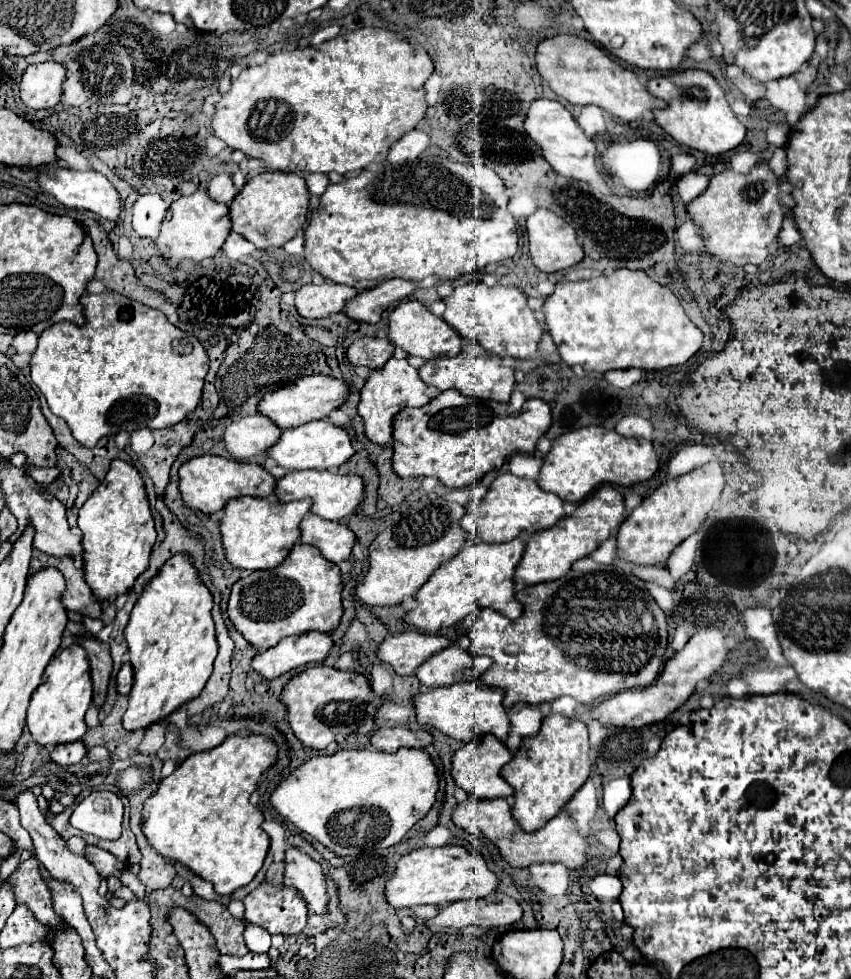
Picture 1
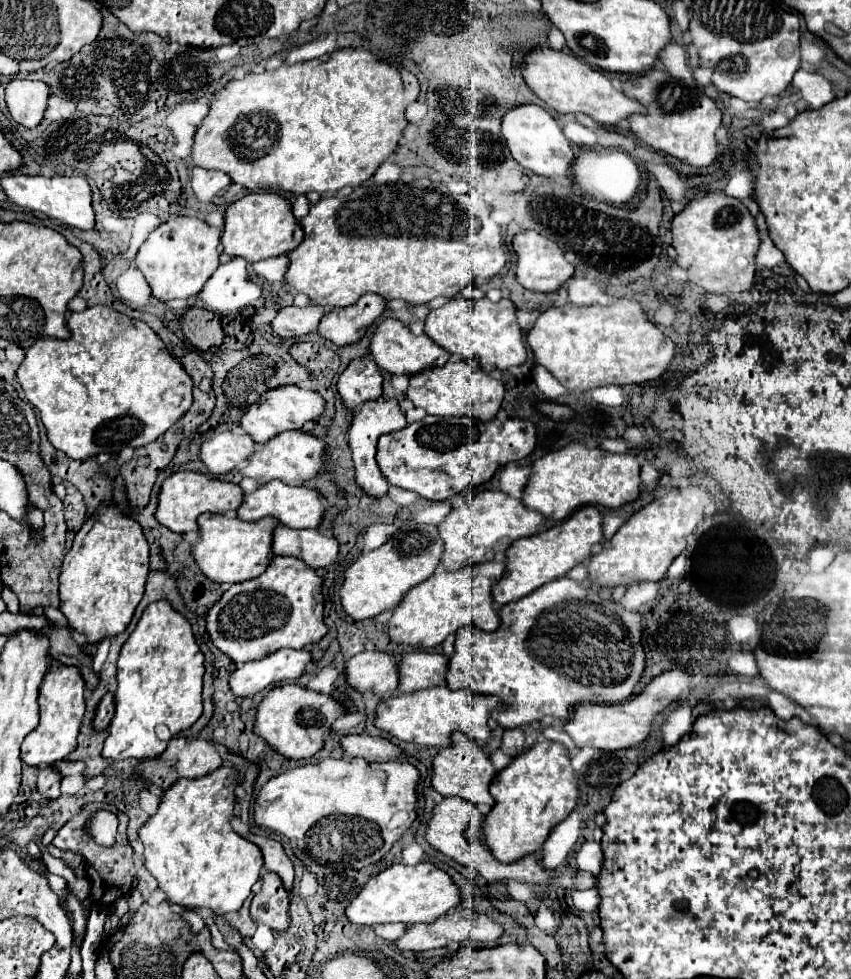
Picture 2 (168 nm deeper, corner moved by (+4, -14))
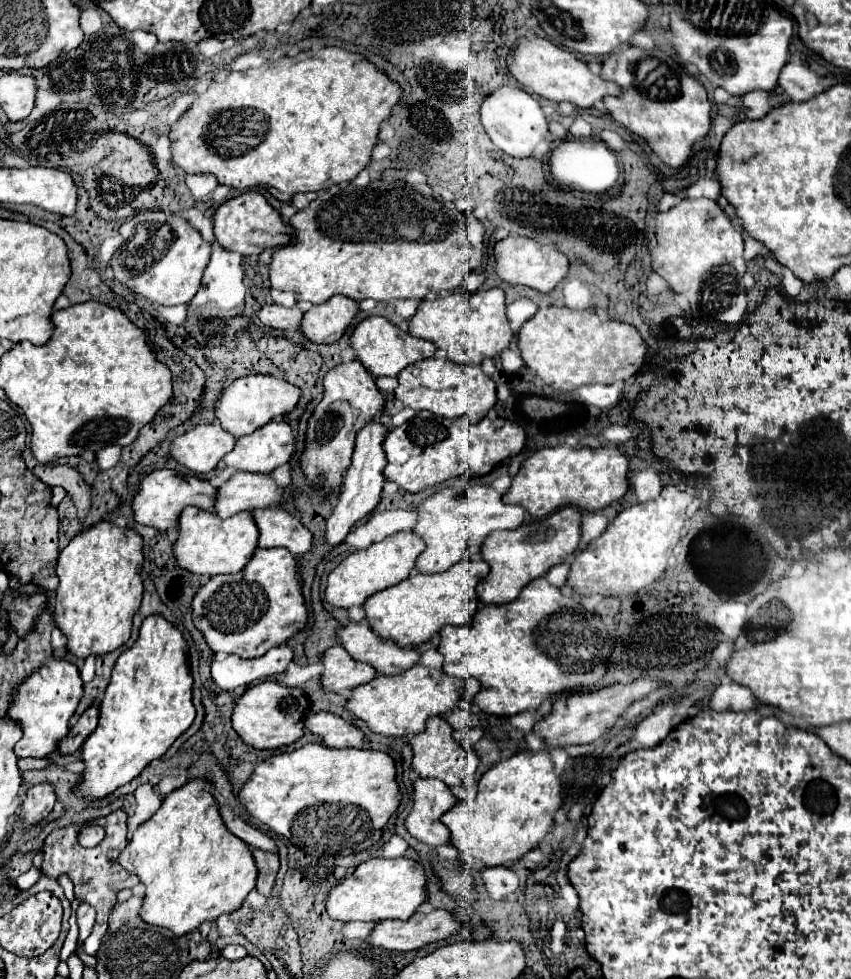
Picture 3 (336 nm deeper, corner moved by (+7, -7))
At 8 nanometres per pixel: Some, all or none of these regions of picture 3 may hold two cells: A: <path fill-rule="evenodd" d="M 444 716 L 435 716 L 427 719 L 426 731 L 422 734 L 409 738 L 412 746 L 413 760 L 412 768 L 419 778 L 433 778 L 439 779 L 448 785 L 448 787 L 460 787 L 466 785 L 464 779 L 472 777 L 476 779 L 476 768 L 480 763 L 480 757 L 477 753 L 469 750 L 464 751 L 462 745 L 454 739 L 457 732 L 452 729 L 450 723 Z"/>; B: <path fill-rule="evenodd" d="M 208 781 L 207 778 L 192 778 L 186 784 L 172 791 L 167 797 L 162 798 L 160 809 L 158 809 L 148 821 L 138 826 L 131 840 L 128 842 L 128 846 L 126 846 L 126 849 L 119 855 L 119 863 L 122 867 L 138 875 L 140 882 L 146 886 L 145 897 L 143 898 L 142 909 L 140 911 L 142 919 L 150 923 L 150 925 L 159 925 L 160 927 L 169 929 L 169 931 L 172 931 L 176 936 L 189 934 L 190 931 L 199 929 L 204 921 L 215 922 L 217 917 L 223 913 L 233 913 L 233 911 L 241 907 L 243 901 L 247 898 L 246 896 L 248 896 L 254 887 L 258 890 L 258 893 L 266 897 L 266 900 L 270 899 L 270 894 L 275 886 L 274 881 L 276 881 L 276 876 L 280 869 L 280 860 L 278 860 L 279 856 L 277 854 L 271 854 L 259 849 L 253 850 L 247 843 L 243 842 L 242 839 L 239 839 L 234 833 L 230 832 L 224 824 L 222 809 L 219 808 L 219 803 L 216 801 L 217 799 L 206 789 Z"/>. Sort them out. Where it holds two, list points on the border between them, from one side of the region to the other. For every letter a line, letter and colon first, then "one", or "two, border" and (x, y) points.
A: one
B: two, border (253, 850), (252, 853), (257, 868), (255, 886)

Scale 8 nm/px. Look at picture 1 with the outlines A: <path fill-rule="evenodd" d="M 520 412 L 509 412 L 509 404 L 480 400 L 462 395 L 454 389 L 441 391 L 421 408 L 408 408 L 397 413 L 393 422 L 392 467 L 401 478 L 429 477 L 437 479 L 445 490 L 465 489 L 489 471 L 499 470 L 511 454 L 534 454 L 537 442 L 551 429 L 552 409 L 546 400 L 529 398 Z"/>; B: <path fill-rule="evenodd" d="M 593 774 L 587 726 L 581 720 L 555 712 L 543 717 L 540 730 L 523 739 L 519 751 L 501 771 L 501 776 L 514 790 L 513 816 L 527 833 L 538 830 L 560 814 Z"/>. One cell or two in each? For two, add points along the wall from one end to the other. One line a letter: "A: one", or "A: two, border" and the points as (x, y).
A: one
B: one

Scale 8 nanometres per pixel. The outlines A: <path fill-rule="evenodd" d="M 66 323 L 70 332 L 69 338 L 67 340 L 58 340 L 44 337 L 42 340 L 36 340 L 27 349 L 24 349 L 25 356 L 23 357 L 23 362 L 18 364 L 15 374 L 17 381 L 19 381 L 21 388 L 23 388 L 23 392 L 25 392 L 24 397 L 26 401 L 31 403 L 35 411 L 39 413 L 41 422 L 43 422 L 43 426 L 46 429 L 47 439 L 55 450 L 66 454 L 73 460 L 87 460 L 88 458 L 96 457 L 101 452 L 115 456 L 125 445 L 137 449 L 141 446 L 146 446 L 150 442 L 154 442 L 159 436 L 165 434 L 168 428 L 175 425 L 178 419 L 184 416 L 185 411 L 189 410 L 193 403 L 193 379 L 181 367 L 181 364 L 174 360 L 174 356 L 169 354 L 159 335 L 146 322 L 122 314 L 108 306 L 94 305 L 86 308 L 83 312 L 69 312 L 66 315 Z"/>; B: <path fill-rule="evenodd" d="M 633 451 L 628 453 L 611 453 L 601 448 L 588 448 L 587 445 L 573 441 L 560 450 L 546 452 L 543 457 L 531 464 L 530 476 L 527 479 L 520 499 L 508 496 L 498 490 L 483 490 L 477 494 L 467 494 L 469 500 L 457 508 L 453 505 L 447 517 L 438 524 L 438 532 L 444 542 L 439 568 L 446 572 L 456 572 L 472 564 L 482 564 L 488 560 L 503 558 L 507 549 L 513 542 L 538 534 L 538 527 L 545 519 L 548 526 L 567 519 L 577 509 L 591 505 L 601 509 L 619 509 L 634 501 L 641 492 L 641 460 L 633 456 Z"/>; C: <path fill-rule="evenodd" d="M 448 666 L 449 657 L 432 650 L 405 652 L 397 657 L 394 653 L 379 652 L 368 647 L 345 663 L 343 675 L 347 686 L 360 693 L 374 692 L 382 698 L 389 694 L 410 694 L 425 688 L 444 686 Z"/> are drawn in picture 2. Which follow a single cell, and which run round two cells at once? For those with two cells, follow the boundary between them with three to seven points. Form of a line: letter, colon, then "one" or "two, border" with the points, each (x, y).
A: one
B: two, border (521, 499), (527, 507), (538, 511), (544, 518)
C: two, border (398, 657), (398, 675), (397, 692)

